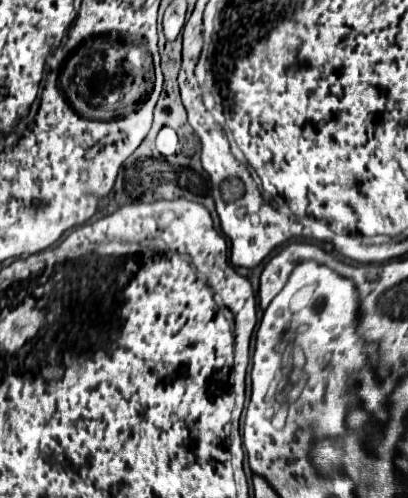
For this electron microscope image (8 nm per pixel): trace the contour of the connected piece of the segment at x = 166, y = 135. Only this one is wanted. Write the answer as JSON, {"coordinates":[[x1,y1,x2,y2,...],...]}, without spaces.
{"coordinates":[[165,126,159,130,157,134,157,150,163,154,163,156,169,156,177,150,177,134,173,128]]}

